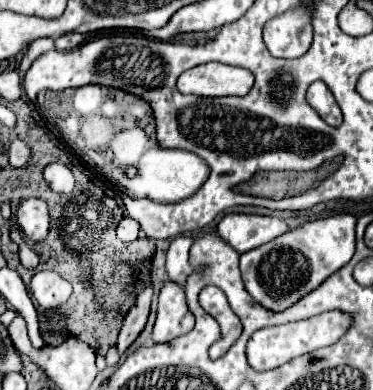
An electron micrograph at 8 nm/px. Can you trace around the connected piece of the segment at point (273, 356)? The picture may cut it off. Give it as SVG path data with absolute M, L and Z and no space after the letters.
M338 309L334 311L326 311L320 313L316 317L304 319L304 321L294 321L294 323L284 323L284 325L274 325L274 327L264 327L260 331L256 331L250 341L248 341L248 363L256 369L256 371L266 371L266 369L274 369L284 365L286 361L300 357L304 353L310 353L314 349L332 345L334 341L338 341L338 337L342 337L346 333L346 329L350 329L354 323L354 317L350 317L350 313L342 313Z

